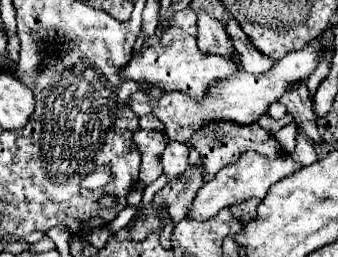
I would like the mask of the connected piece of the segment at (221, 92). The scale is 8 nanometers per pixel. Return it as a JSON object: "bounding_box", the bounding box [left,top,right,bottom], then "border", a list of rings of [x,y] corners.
{"bounding_box":[129,38,321,142],"border":[[[315,38],[313,42],[307,42],[303,48],[289,52],[283,56],[275,66],[263,74],[247,74],[243,70],[235,72],[233,76],[213,82],[205,100],[193,100],[191,96],[185,96],[183,92],[161,92],[159,98],[149,98],[147,92],[135,92],[129,96],[129,106],[137,116],[153,114],[159,118],[165,126],[165,136],[175,142],[185,142],[193,134],[193,130],[203,128],[203,122],[207,120],[231,120],[237,124],[253,124],[261,118],[261,114],[267,112],[267,108],[281,98],[293,84],[299,84],[307,80],[317,64],[321,60],[321,38]]]}

